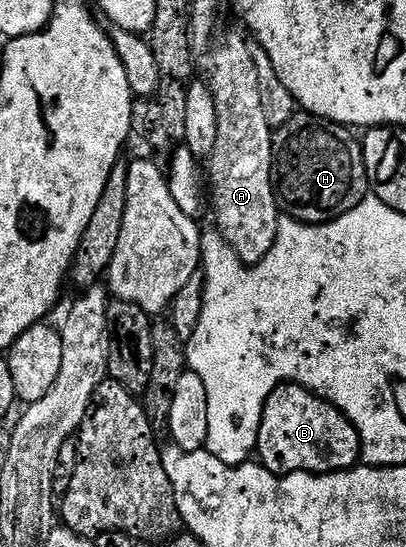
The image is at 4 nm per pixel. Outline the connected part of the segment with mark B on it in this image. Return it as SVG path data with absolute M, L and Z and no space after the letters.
M286 385L277 392L268 411L268 430L264 443L278 455L281 470L286 473L329 473L349 471L359 466L364 444L352 420L323 396L297 385Z

